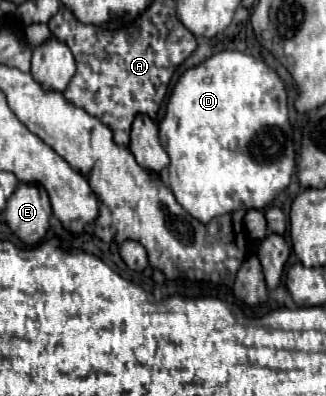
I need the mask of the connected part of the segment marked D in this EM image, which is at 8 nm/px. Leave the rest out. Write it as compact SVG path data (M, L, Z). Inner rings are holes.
M219 51L181 73L167 101L167 113L159 123L159 139L169 155L167 175L175 199L203 223L219 213L267 207L289 185L295 167L293 129L289 127L283 81L261 59L241 51Z

